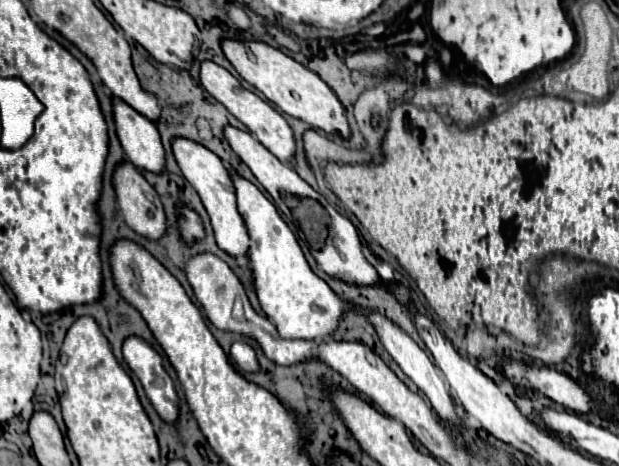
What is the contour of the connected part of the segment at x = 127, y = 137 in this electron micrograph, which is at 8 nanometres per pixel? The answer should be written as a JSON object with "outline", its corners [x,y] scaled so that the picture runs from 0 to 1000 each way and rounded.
{"outline":[[[199,215],[183,223],[183,245],[205,343],[225,365],[260,373],[267,365],[267,322],[254,270]]]}

